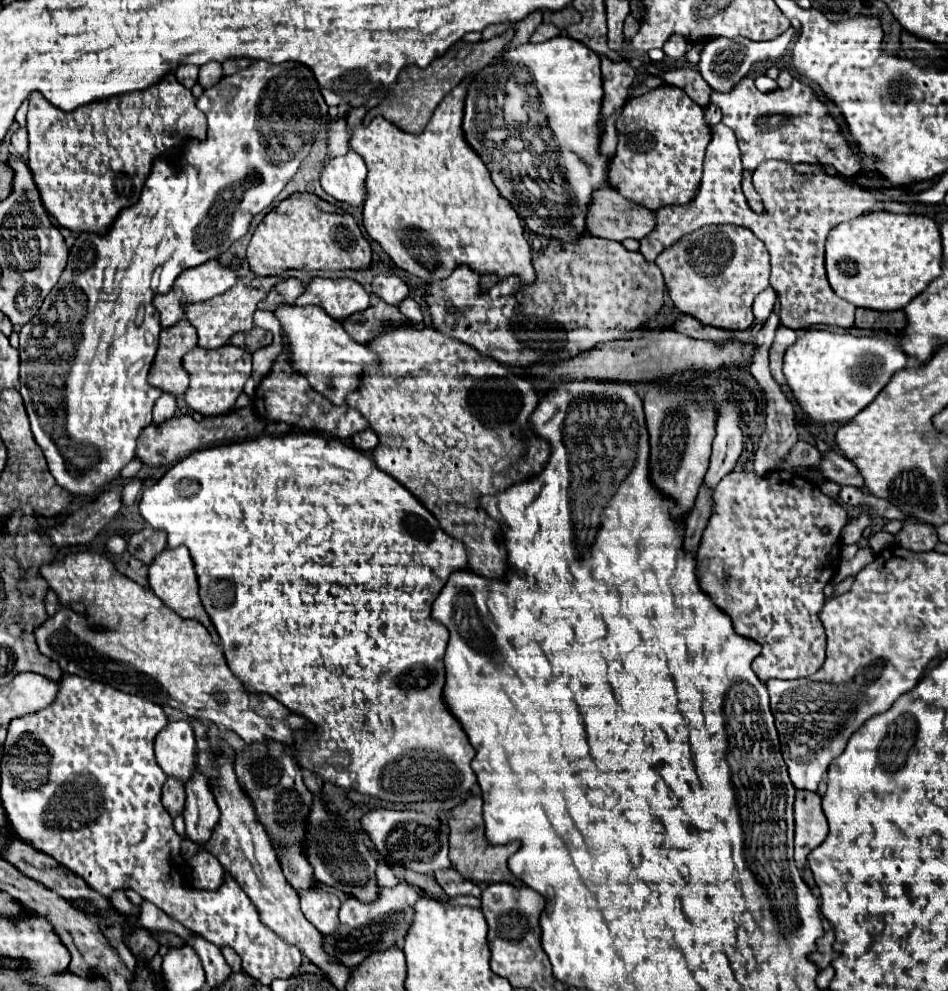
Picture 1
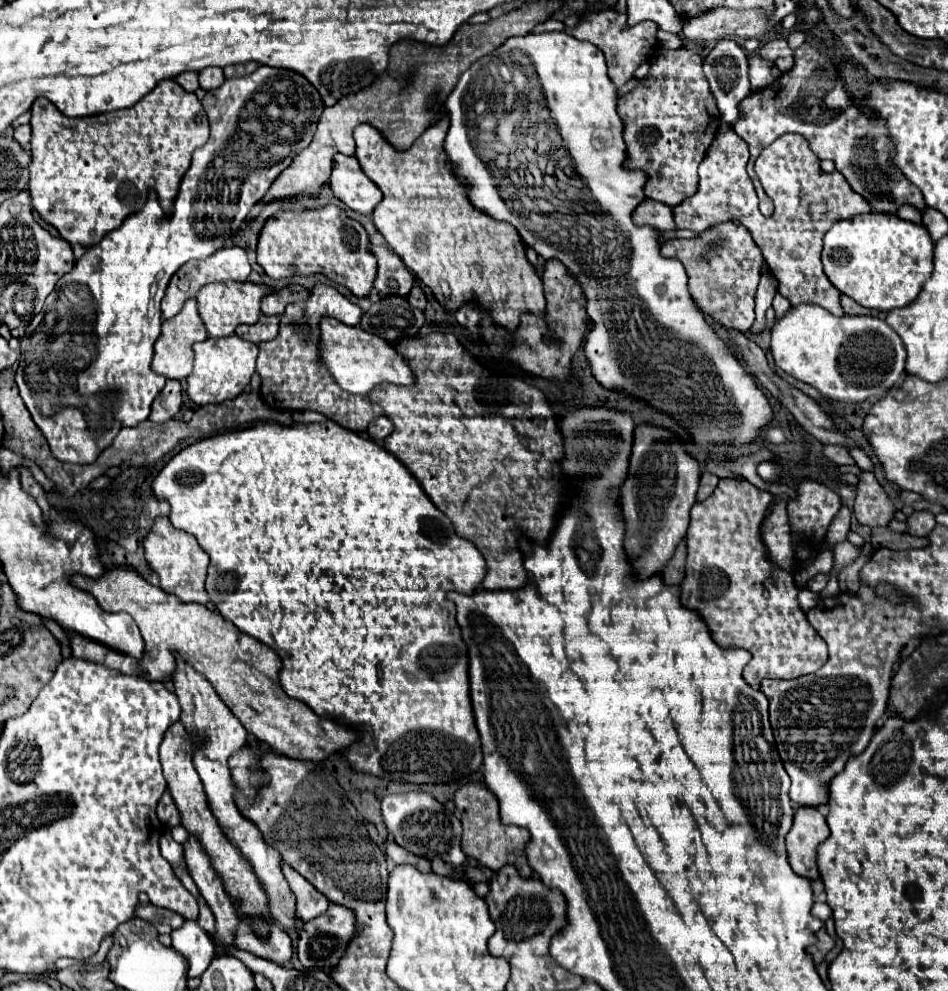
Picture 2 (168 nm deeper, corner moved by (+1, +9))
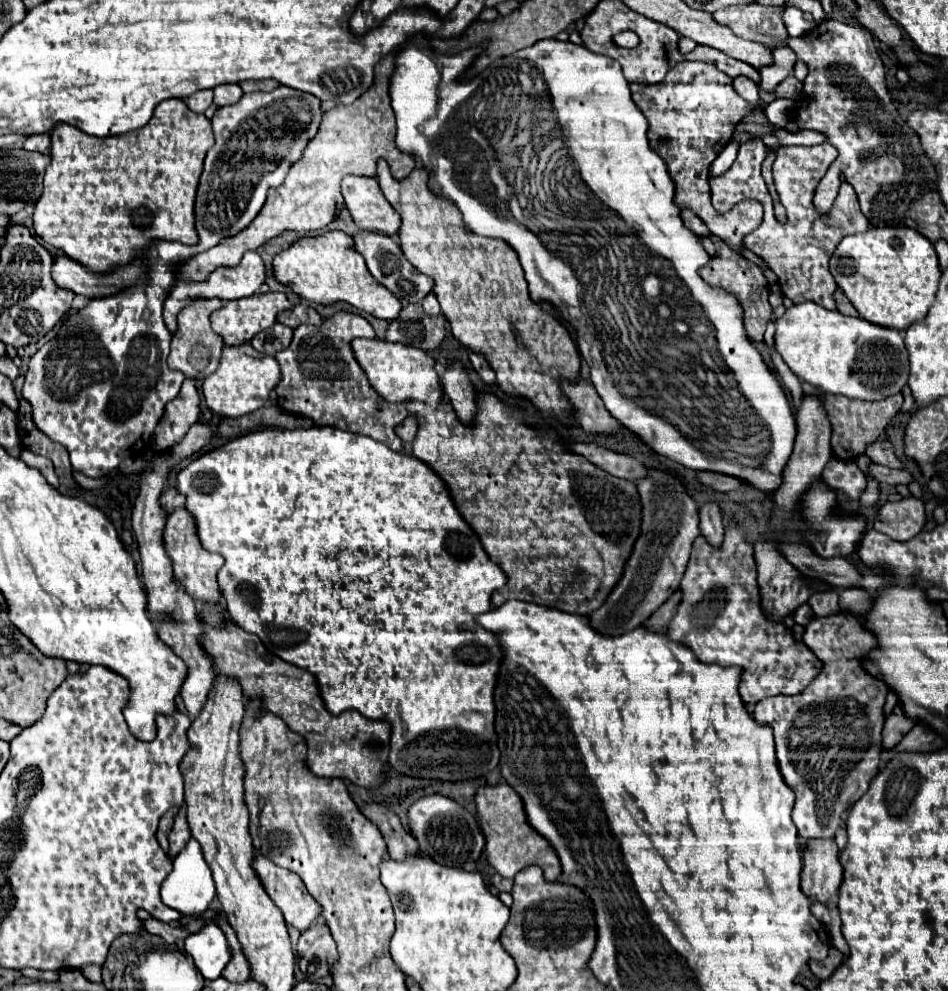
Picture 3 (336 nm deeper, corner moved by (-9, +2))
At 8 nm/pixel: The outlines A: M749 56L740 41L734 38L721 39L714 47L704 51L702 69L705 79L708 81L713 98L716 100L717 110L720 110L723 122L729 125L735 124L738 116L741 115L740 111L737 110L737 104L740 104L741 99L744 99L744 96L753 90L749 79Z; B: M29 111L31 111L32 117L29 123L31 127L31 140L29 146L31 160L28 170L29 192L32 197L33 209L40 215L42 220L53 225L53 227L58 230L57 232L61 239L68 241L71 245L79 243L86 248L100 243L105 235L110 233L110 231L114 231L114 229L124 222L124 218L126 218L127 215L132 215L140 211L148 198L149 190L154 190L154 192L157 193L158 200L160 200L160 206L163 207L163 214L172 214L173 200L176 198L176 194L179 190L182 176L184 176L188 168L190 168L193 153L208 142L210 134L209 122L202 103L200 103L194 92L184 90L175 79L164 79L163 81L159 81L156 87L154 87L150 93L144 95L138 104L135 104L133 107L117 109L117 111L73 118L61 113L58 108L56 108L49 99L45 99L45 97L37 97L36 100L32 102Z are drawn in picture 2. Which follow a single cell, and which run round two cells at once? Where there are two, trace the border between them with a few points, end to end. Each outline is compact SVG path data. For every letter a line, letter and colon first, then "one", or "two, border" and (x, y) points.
A: one
B: one

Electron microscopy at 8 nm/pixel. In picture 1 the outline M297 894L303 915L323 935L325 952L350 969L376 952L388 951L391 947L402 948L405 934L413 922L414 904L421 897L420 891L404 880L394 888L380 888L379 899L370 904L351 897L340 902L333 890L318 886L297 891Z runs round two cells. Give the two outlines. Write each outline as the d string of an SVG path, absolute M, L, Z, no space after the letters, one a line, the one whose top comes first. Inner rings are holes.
M401 880L394 888L380 888L379 899L370 904L347 898L340 905L340 925L332 934L322 938L325 952L346 968L354 969L376 952L388 951L391 947L402 948L405 934L413 922L414 904L420 897L421 893L416 887Z
M314 886L297 891L297 894L305 918L321 932L321 935L332 934L340 925L338 913L342 903L333 890Z

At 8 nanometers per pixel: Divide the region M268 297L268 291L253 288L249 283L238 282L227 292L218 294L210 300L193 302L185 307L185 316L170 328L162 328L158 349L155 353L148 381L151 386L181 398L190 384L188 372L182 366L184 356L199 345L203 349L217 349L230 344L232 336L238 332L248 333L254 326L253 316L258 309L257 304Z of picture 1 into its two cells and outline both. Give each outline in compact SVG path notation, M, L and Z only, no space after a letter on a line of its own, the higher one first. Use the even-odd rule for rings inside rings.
M238 282L227 292L218 294L210 300L193 302L185 307L185 317L191 321L198 334L198 345L203 349L217 349L230 344L232 336L238 332L248 333L254 326L253 316L257 304L268 297L268 291L253 288L249 283Z
M183 317L170 328L162 328L158 349L155 353L148 381L151 386L181 398L190 384L188 372L182 366L182 359L198 346L196 328L187 317Z

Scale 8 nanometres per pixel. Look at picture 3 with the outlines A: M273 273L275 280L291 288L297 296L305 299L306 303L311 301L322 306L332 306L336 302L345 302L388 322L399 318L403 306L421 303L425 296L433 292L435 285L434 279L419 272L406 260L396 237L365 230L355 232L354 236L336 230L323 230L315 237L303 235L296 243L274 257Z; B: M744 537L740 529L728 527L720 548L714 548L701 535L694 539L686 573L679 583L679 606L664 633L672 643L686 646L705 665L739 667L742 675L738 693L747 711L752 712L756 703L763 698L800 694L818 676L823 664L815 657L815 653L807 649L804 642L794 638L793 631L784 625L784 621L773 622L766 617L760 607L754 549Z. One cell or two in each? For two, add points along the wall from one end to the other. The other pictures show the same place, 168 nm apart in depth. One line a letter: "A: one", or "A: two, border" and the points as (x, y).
A: two, border (352, 236), (353, 247), (363, 257), (365, 267), (369, 273), (403, 305)
B: one

